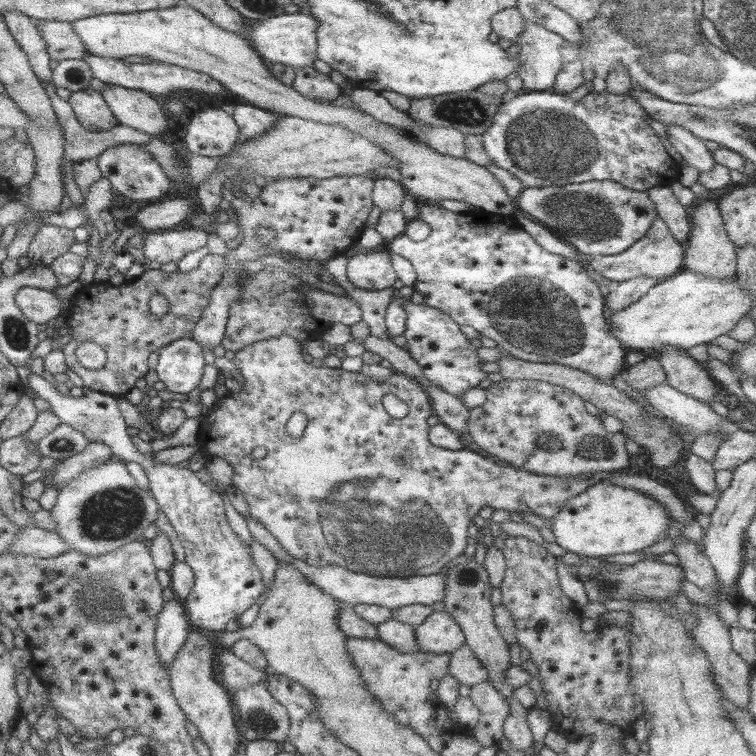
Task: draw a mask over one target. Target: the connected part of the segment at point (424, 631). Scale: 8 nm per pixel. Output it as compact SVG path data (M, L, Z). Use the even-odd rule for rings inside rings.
M446 611L433 612L426 621L415 627L420 650L444 654L458 650L464 643L460 626Z

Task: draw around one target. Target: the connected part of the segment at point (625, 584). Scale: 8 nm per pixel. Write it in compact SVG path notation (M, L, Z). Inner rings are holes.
M644 560L632 565L618 567L603 566L592 579L581 580L589 602L606 602L606 600L624 600L634 597L647 599L671 599L683 592L681 582L685 579L683 568L658 560Z

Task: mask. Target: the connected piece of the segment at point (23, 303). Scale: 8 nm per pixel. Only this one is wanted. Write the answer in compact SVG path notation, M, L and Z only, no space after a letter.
M30 286L19 288L15 303L36 324L52 323L60 314L59 297L46 289Z

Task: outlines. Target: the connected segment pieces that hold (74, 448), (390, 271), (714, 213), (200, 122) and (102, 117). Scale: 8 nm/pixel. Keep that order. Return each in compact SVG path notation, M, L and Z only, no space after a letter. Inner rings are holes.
M62 423L44 436L37 447L42 456L48 456L58 461L80 454L89 443L85 434Z
M379 250L348 253L347 277L358 288L382 290L398 280L389 253Z
M699 199L690 208L691 231L685 246L683 268L702 273L705 277L729 281L737 274L737 250L724 228L717 203L712 199Z
M210 108L198 112L188 122L184 145L192 155L222 157L232 152L238 134L239 126L232 115L223 109Z
M88 88L72 92L69 103L77 121L86 130L106 132L119 124L100 91Z

